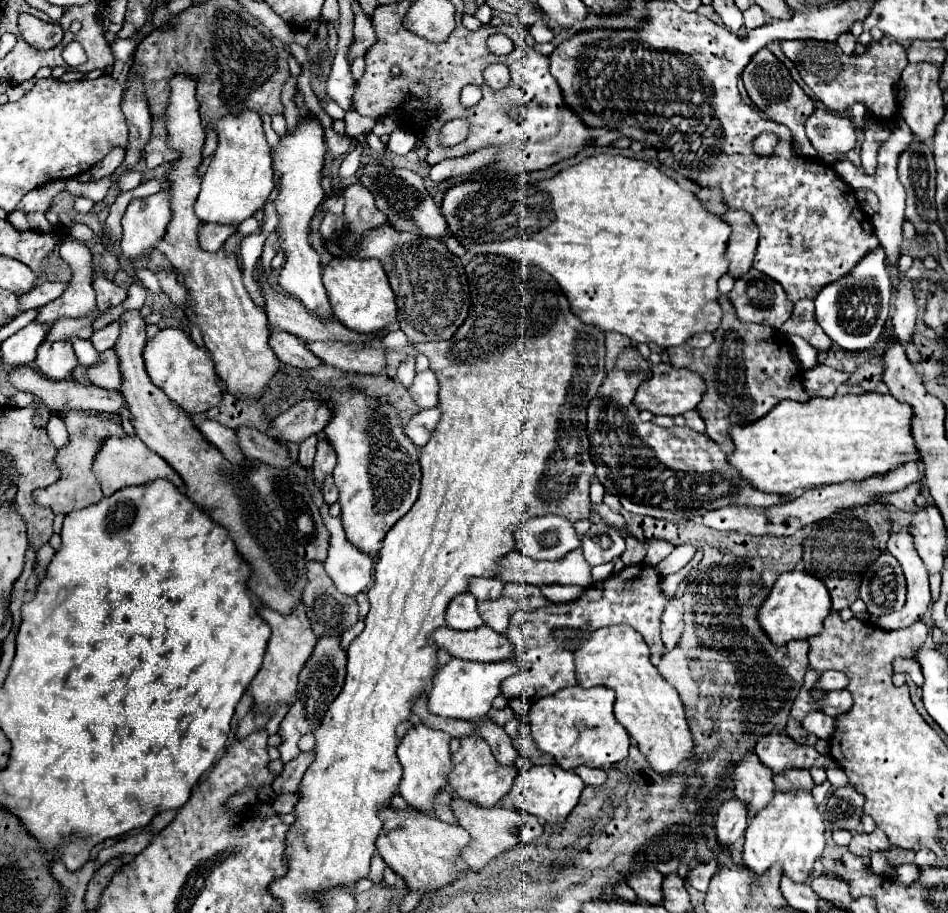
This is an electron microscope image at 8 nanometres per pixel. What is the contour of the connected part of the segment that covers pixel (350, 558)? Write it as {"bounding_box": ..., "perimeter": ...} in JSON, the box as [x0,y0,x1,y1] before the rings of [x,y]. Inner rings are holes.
{"bounding_box":[320,505,372,595],"perimeter":[[[328,505],[320,507],[322,519],[330,531],[330,549],[328,559],[324,561],[324,569],[328,577],[334,581],[336,589],[344,595],[358,595],[366,591],[372,581],[372,559],[364,555],[360,549],[348,545],[340,519],[328,515]]]}

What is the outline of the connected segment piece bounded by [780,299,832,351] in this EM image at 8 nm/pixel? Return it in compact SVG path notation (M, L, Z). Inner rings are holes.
M804 299L795 304L792 317L784 323L784 327L780 331L784 335L800 335L808 343L814 343L818 339L816 351L828 351L832 347L832 341L828 339L828 335L824 335L824 331L820 331L820 325L814 319L814 301Z

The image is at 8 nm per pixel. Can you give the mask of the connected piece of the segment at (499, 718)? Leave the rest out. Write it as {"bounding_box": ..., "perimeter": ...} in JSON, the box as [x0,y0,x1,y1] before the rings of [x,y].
{"bounding_box":[488,707,514,725],"perimeter":[[[504,707],[504,709],[492,709],[490,713],[488,713],[488,717],[490,719],[494,719],[494,723],[498,723],[498,725],[504,725],[510,717],[514,715],[514,711],[512,711],[512,707]]]}

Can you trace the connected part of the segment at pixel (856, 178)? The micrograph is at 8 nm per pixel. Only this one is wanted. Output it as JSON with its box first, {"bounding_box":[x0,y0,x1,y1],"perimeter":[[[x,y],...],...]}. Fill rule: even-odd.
{"bounding_box":[834,115,914,271],"perimeter":[[[898,115],[896,119],[892,119],[890,123],[890,137],[883,142],[878,152],[878,165],[874,175],[866,175],[860,169],[856,169],[850,161],[838,161],[834,163],[836,173],[840,175],[840,179],[844,179],[844,183],[848,183],[850,187],[864,187],[864,189],[872,189],[878,199],[880,199],[880,213],[876,213],[872,217],[872,225],[874,225],[874,233],[880,239],[880,245],[886,249],[886,265],[890,271],[898,271],[898,251],[902,245],[902,221],[904,221],[904,187],[898,181],[898,171],[896,171],[896,163],[898,157],[904,153],[904,147],[908,147],[908,143],[912,143],[914,135],[910,131],[910,127],[904,123],[904,119]]]}

